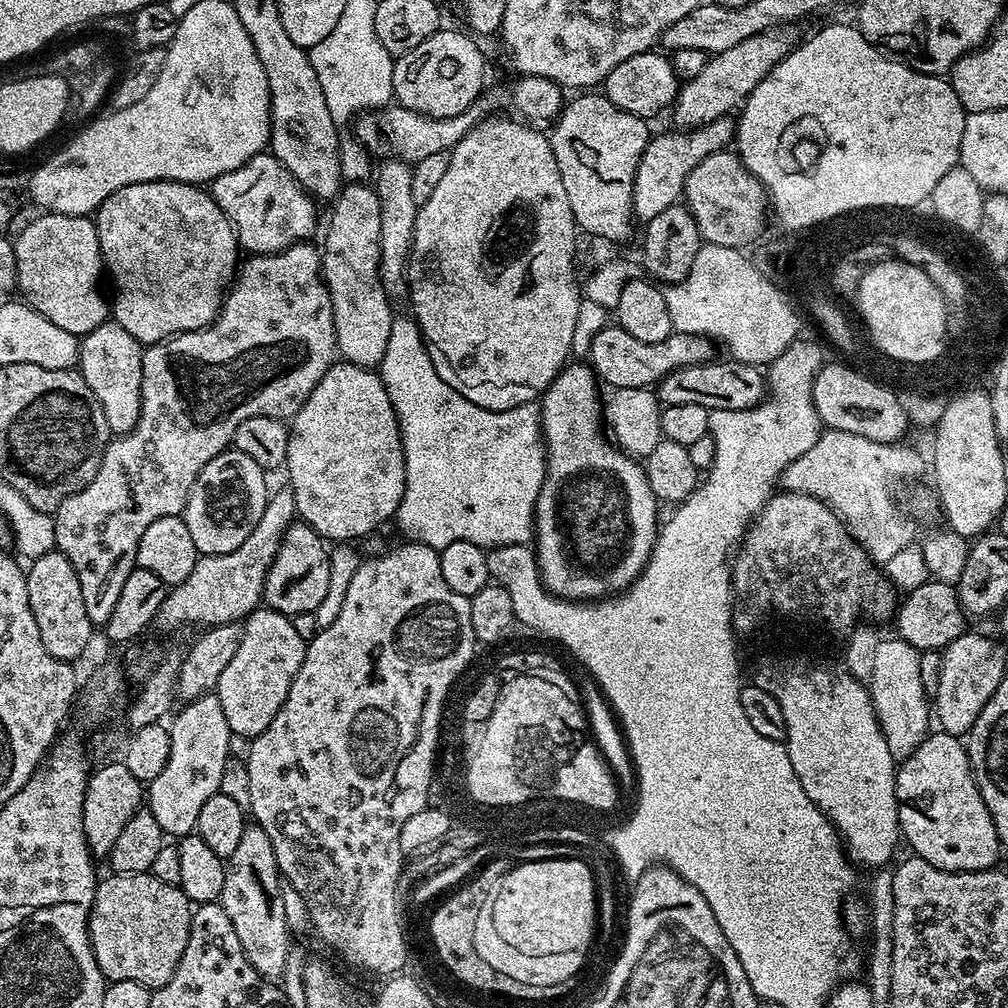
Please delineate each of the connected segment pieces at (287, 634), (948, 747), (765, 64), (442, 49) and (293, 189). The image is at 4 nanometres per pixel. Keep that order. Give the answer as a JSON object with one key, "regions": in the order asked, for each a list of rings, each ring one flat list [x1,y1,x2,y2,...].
{"regions":[[[261,606,244,617,238,648,214,689,232,735,251,738,274,722,274,714,286,702,286,694,302,666,305,647,306,641,294,630,291,619,273,608]],[[939,730,929,731,923,742,899,761,896,769,896,801,903,843,908,843,911,851,930,862,930,866,938,866,938,870,947,872,981,872,997,867,996,859,1002,855,1000,839,974,782,968,749,961,737]],[[783,27,774,28,771,32,754,34,754,38,746,38,746,42,730,46,730,50,709,55,702,71,679,85,676,99,670,108,672,120,676,123,673,125,677,129,687,130,735,113,754,90,754,86,758,86,758,82,768,76,768,71,796,47,797,37,792,37,788,32,791,31]],[[438,31,426,38,426,42,414,46,414,50,395,57,392,94,399,107,409,108,423,116,450,118,462,114,462,110,479,98,486,88,484,56,475,44,477,41,467,31,464,32]],[[271,154,250,158,250,162,238,170,222,174,211,181,210,191,222,214,232,223,239,247,243,251,245,248,245,253,269,256,286,250,291,244,313,239,317,201,301,188,282,162]]]}

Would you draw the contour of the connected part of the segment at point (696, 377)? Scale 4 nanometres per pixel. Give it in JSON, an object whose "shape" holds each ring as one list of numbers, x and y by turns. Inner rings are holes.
{"shape":[[731,358,713,359,707,364,691,364,676,368,654,391,664,406,706,406,710,410,746,410,759,404,766,396,766,376,755,364]]}

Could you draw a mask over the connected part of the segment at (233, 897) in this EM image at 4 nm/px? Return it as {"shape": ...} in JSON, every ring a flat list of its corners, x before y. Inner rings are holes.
{"shape":[[255,822,249,823,242,830,242,838,239,839,234,854,226,858,222,894,218,903,230,917,234,934,238,934,238,942,242,942,242,950,250,966,254,966,254,970,258,970,258,974,269,982,281,979,290,947,288,912,284,909,280,884,282,885,280,867,276,865,274,846,270,846,266,830,262,830]]}

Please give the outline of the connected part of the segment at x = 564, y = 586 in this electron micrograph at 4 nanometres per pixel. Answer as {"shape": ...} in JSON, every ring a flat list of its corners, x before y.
{"shape":[[569,363,554,378,550,387,543,389,544,401,539,401,540,431,544,441,546,459,544,461,544,481,542,490,538,494,536,503,536,515,534,517,534,551,536,554,536,566,540,570,540,581,544,587,562,600,574,600,577,602,595,602,609,594,619,594,625,588,630,587,640,577,644,567,648,565,648,559,656,545,656,533,658,531,658,519,656,520,656,507,658,501,651,492,650,482,647,481,645,465,639,459,633,458,621,452,615,443,606,435,605,425,602,423,602,392,596,389,598,377,587,363]]}

